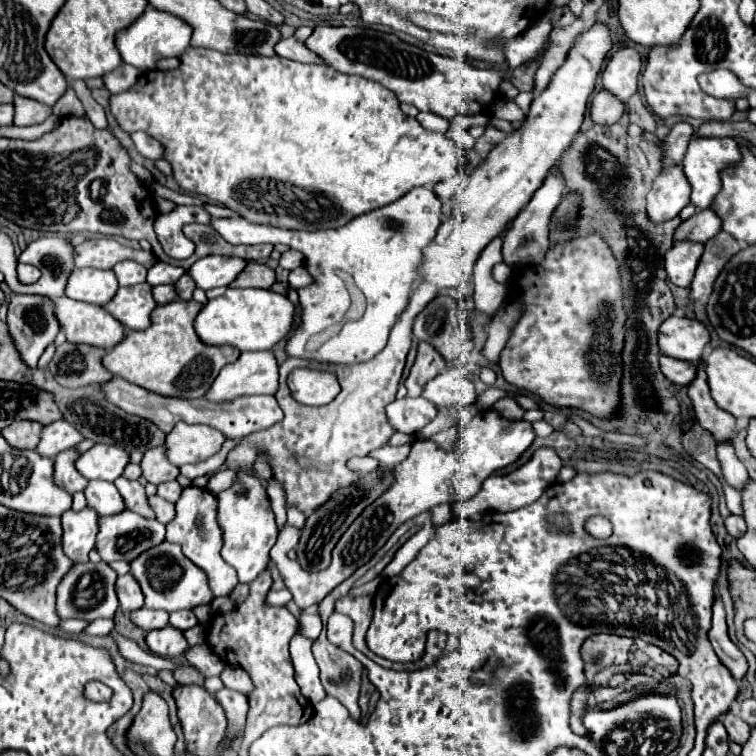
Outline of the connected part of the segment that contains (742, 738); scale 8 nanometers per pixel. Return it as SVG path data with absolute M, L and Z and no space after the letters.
M732 711L728 715L722 717L722 723L728 731L728 737L732 743L738 743L738 745L744 745L750 737L750 725L746 721L742 721L740 717L736 717Z

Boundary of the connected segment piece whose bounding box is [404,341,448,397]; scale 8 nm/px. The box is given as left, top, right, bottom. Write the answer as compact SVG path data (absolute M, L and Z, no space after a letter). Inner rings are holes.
M420 341L418 345L418 353L416 353L416 361L410 369L410 375L406 379L406 389L408 389L408 397L416 397L422 393L422 387L434 379L438 373L442 373L448 367L446 359L426 341Z

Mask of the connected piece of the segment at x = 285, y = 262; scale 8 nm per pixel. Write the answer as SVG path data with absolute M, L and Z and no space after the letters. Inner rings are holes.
M290 249L290 251L282 253L282 257L280 257L278 261L278 265L280 267L284 267L284 269L288 269L288 271L292 271L303 264L304 255L302 255L302 253L298 253L298 251L294 251L294 249Z

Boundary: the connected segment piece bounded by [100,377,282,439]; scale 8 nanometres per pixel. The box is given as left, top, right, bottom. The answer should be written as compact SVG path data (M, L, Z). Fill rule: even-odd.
M112 377L110 381L100 383L100 391L104 393L106 401L110 401L112 405L124 409L130 415L152 421L158 429L164 429L164 433L170 433L172 427L178 421L184 421L184 423L210 425L210 427L218 429L220 433L224 433L224 437L228 437L228 439L240 439L240 437L246 437L250 433L268 429L268 427L272 427L274 423L278 423L282 419L282 409L278 407L278 403L272 395L240 397L240 399L232 401L230 405L216 405L216 403L210 403L210 401L204 401L204 399L184 401L184 399L178 399L178 397L162 397L162 395L156 395L156 393L144 389L144 387L132 385L128 381L124 381L122 377Z

